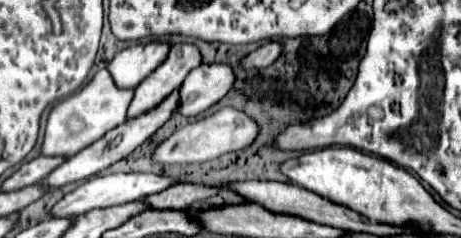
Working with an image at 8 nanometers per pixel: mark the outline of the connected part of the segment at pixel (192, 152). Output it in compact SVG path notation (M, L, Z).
M221 108L219 112L187 124L179 130L175 130L167 140L163 140L151 154L151 160L155 164L193 164L193 162L207 162L215 160L227 152L241 150L253 142L257 136L255 122L249 116L243 116L243 112L235 108Z

